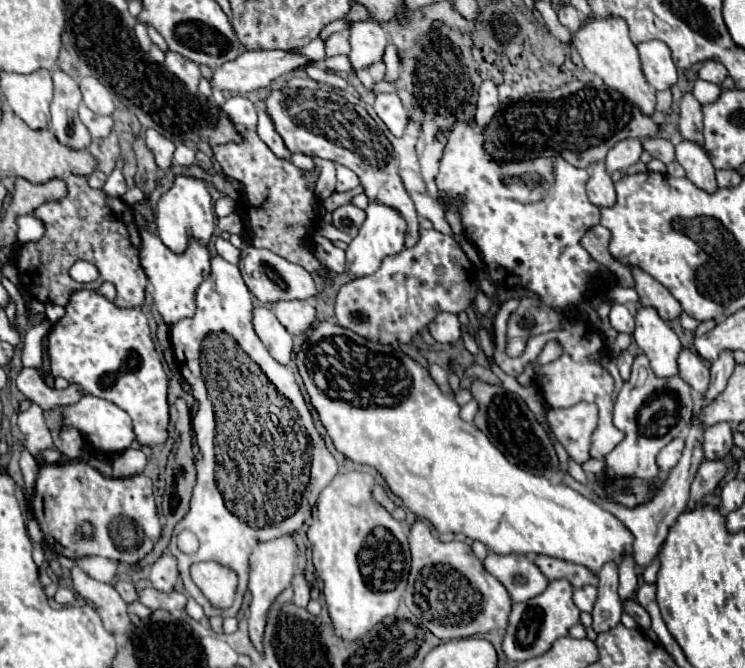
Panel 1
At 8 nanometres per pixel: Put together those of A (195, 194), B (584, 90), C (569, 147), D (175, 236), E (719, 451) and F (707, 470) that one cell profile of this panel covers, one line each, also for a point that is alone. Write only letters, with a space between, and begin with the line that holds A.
A D
B C
E
F

